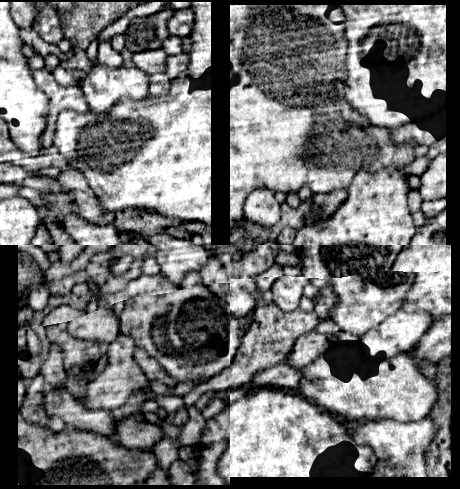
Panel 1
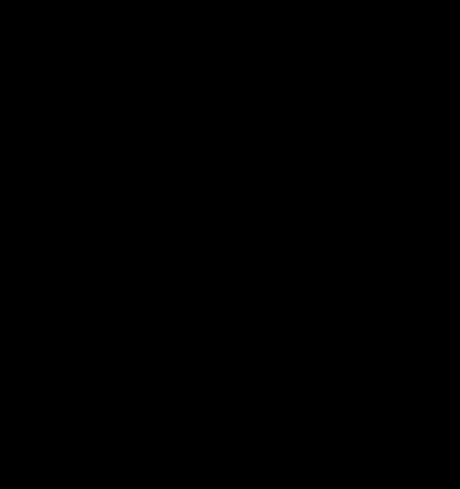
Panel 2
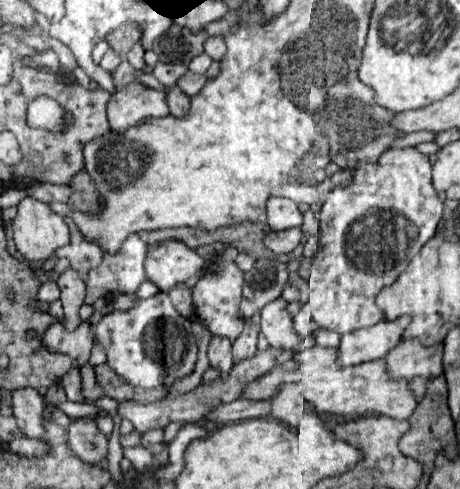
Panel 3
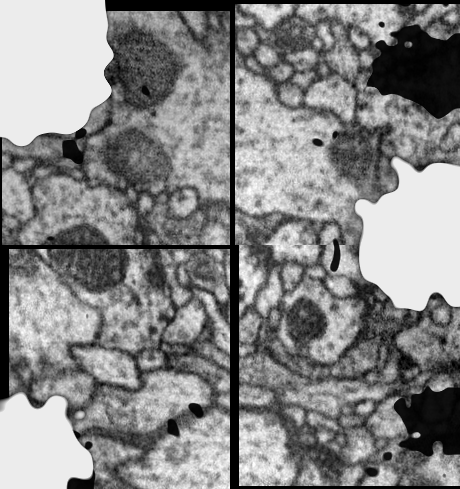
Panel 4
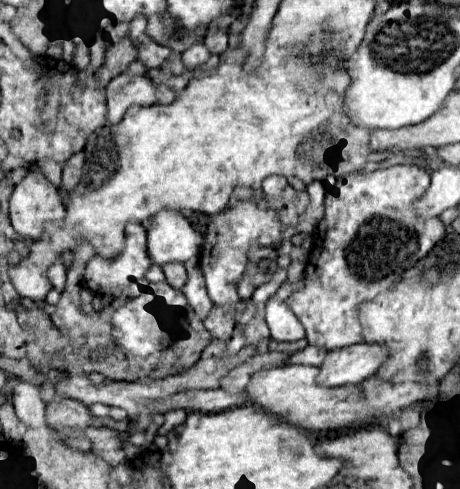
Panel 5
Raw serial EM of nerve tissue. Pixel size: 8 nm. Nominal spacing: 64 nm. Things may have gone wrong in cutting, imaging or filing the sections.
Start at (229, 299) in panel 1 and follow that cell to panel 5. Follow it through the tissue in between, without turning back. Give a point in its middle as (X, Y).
(175, 272)

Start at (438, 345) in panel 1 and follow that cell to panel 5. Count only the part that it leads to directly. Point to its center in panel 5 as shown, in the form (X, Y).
(389, 398)

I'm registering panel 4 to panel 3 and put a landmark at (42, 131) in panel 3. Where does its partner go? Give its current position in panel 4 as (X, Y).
(420, 119)

